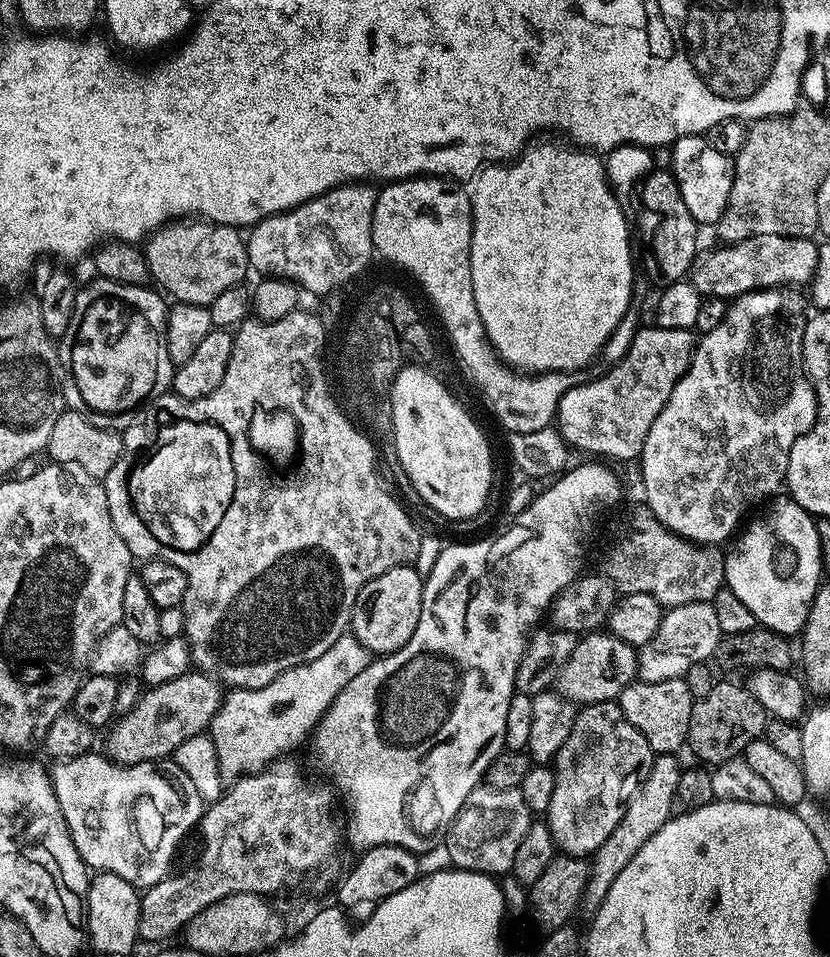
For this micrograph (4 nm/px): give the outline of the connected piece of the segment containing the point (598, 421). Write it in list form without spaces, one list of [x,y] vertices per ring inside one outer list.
[[[645,326],[637,327],[634,338],[626,350],[626,354],[622,359],[615,361],[615,363],[611,365],[612,369],[610,369],[605,376],[600,376],[597,380],[590,381],[589,384],[577,383],[563,398],[561,398],[560,408],[556,412],[558,429],[564,437],[566,444],[571,446],[573,449],[582,448],[586,452],[593,452],[593,454],[596,455],[593,457],[606,458],[602,456],[609,456],[612,460],[635,461],[637,457],[639,457],[642,446],[646,442],[646,434],[650,434],[650,426],[654,426],[654,418],[658,418],[658,414],[662,414],[662,406],[666,406],[666,402],[670,398],[670,394],[674,394],[674,386],[678,386],[678,382],[686,374],[688,364],[692,360],[692,353],[694,351],[694,336],[689,330],[666,330],[665,328],[658,328],[655,326],[649,326],[649,328],[644,327]]]

